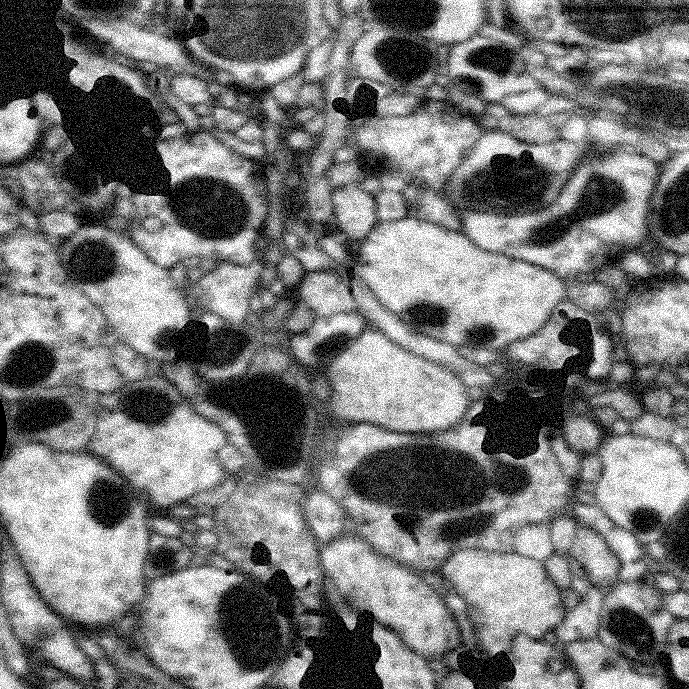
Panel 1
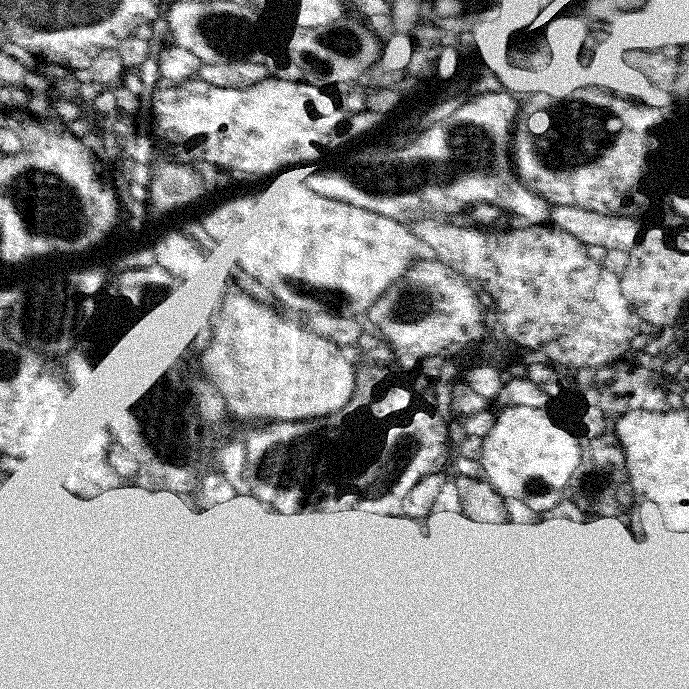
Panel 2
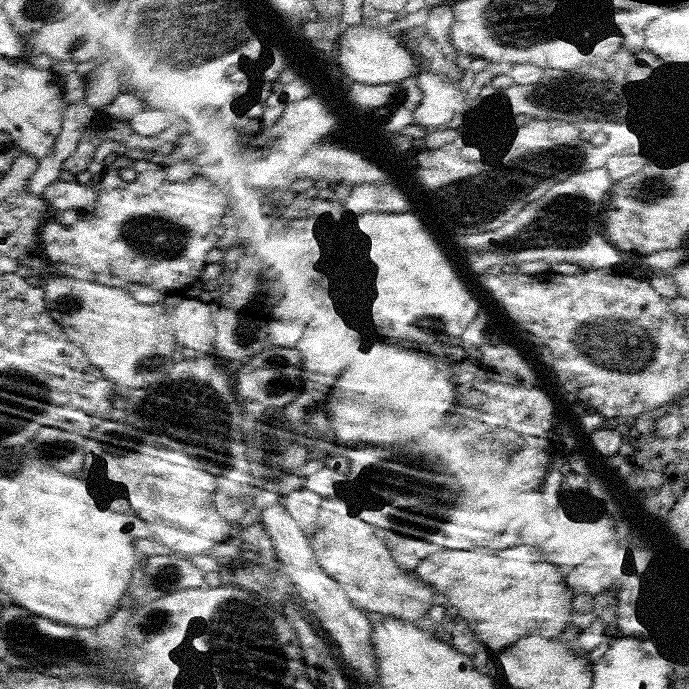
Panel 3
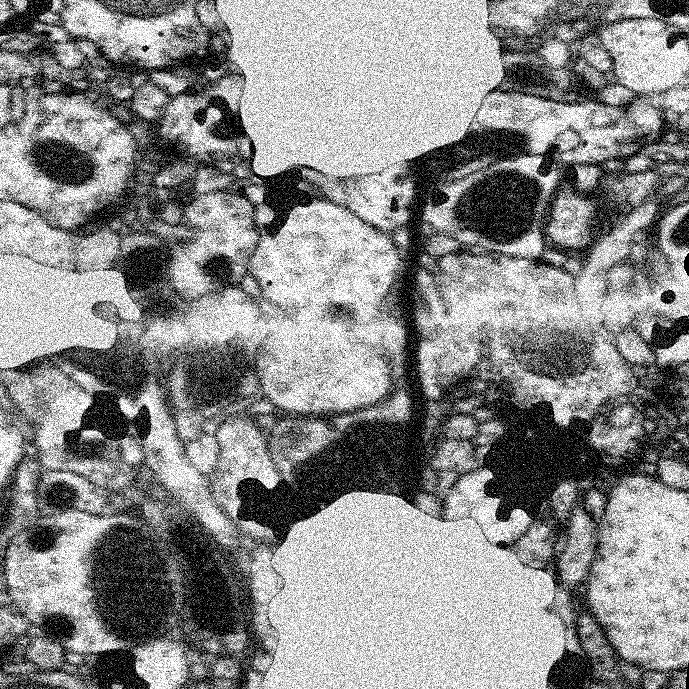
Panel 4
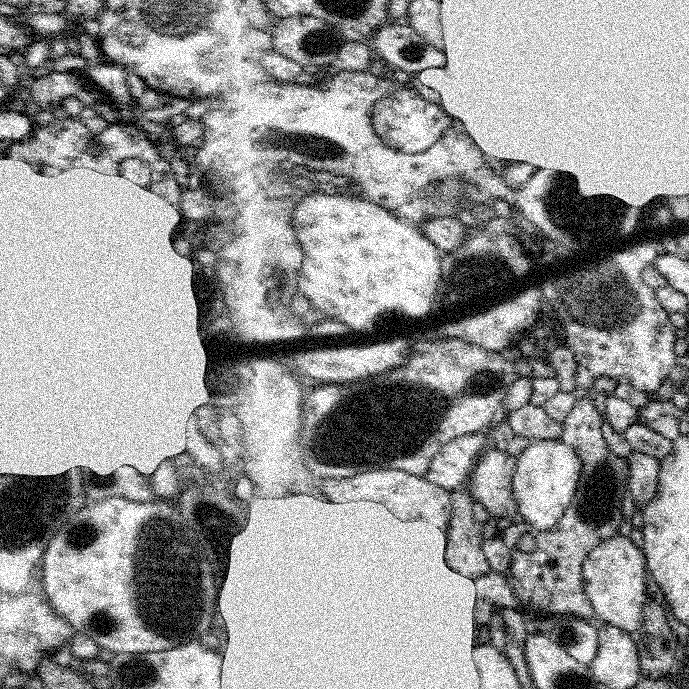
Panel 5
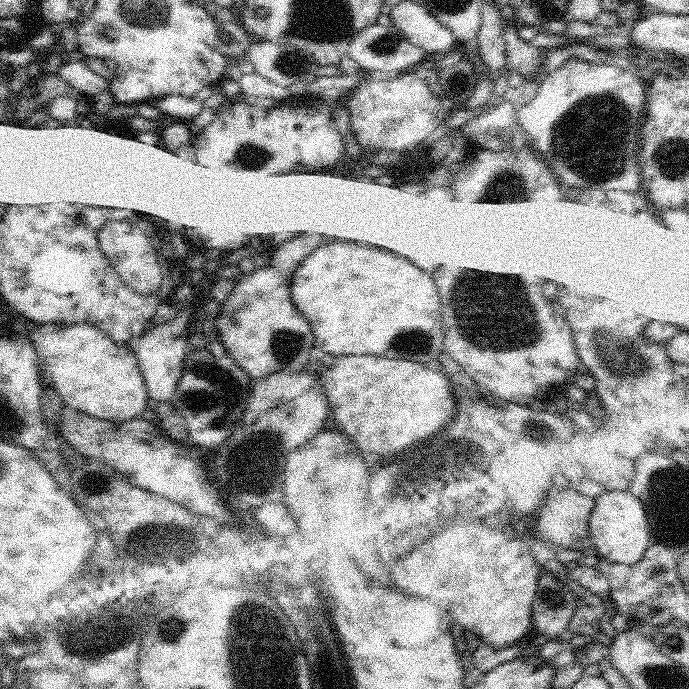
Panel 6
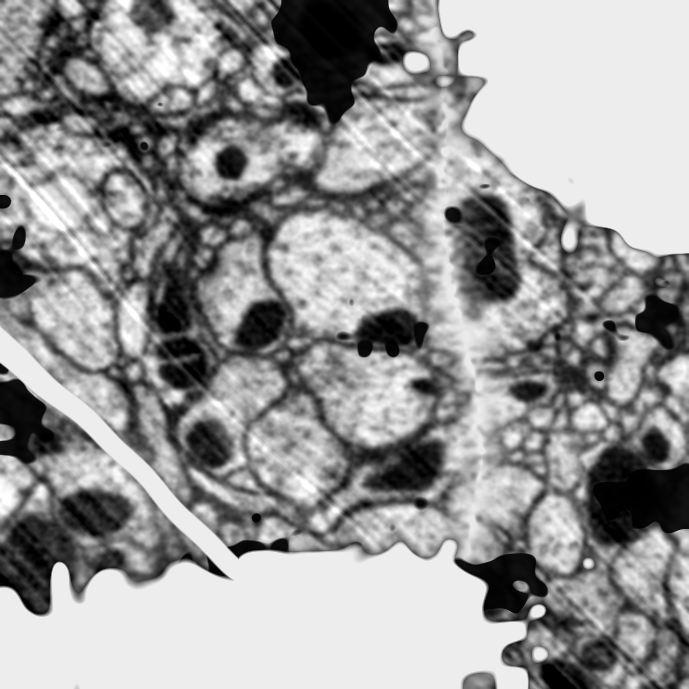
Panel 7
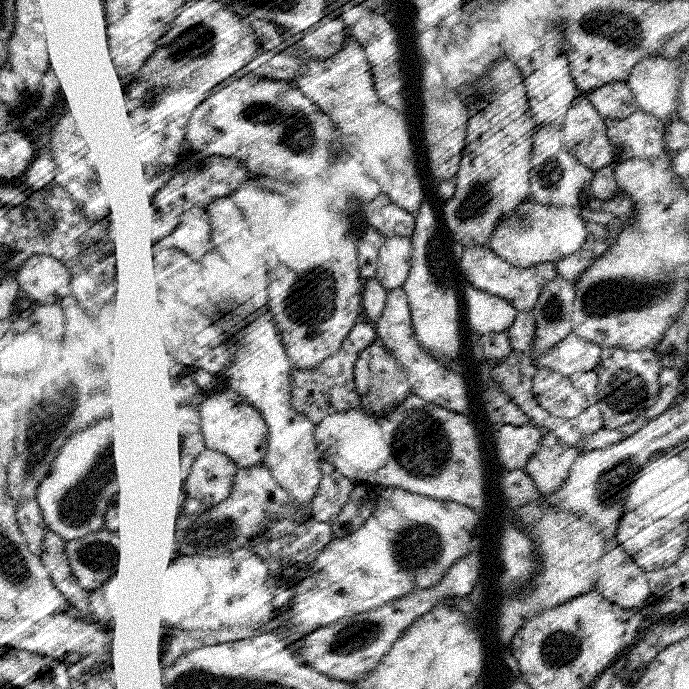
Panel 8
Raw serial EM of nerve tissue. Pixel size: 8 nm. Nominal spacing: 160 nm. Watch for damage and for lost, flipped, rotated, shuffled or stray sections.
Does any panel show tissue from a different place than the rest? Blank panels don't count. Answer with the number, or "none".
8

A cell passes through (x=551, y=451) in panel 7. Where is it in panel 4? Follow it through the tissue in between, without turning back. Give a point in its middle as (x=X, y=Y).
(x=455, y=456)

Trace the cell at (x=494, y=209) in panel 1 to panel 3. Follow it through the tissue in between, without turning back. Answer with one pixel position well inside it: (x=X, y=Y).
(x=449, y=195)

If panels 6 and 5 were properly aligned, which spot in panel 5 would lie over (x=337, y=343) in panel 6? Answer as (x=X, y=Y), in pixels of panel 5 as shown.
(x=322, y=311)

